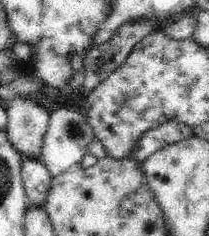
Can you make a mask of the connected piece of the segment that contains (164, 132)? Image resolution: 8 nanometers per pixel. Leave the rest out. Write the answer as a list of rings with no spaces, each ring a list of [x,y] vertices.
[[[175,121],[164,123],[157,129],[151,129],[149,133],[145,133],[145,135],[139,139],[137,149],[133,149],[131,158],[142,164],[156,151],[159,151],[168,145],[179,143],[179,141],[191,139],[193,136],[193,128],[188,125],[175,123]]]

